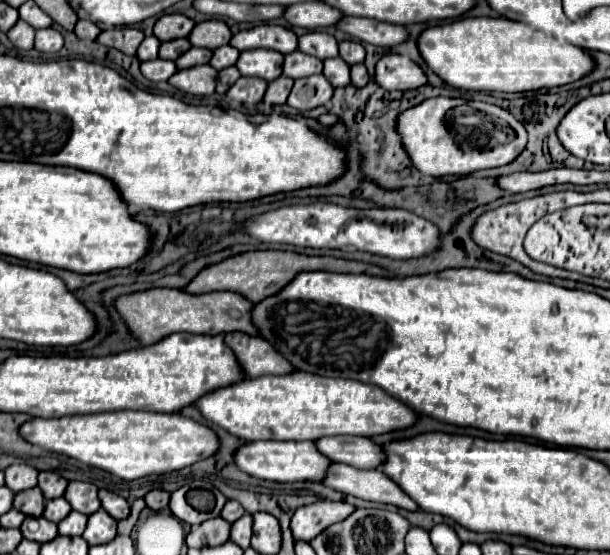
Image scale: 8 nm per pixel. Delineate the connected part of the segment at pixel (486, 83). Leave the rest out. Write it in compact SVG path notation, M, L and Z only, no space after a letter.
M460 18L422 32L418 50L428 66L450 86L484 92L534 92L564 86L588 76L594 58L570 44L568 38L550 36L524 22L506 18Z

